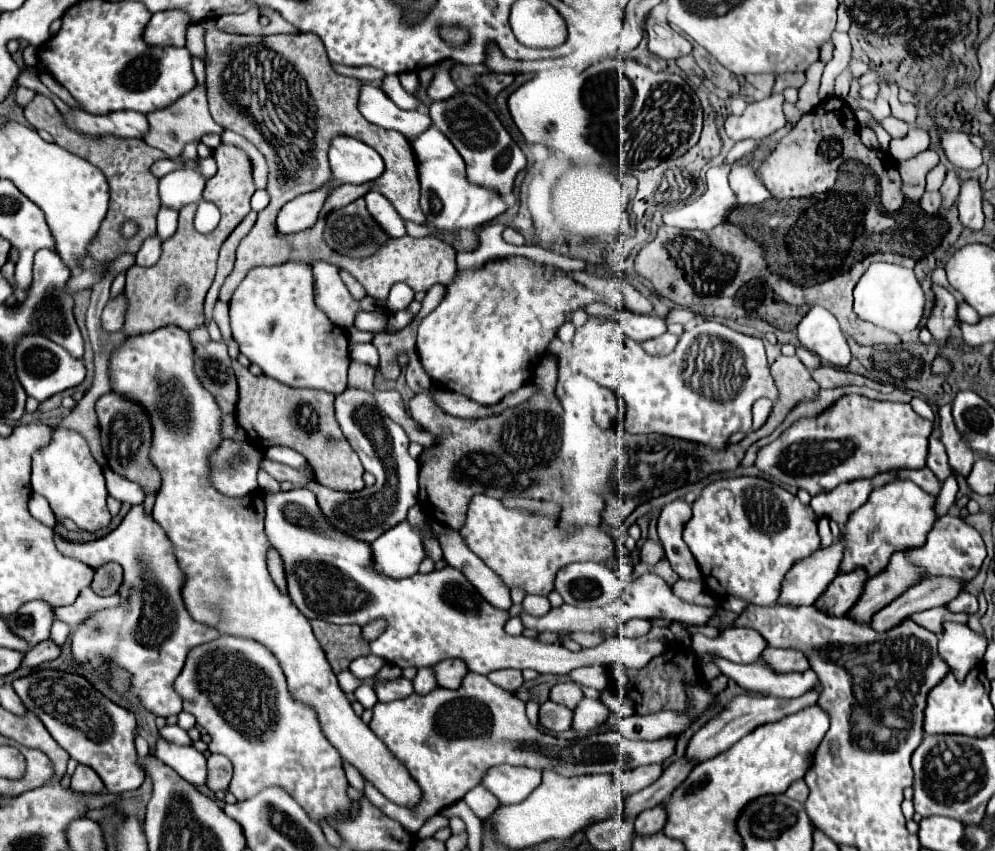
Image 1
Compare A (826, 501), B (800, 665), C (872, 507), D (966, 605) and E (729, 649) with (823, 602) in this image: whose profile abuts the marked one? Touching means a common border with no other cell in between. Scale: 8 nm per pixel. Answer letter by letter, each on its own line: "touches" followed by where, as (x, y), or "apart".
A: apart
B: apart
C: touches (856, 569)
D: apart
E: apart

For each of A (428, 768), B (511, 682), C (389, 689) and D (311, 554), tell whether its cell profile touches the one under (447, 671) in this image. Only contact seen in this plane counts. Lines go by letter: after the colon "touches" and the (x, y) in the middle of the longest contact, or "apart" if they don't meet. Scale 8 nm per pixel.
A: touches (458, 687)
B: apart
C: apart
D: touches (454, 658)

